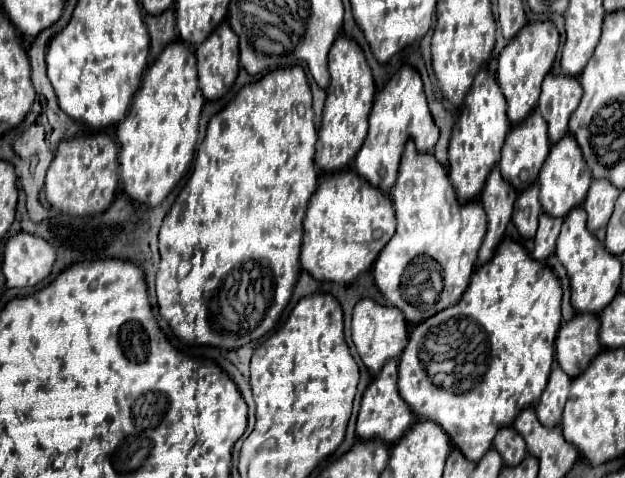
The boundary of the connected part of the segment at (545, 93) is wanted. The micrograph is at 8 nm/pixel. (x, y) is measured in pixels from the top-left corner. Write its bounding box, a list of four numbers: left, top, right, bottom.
[537,75,583,145]

